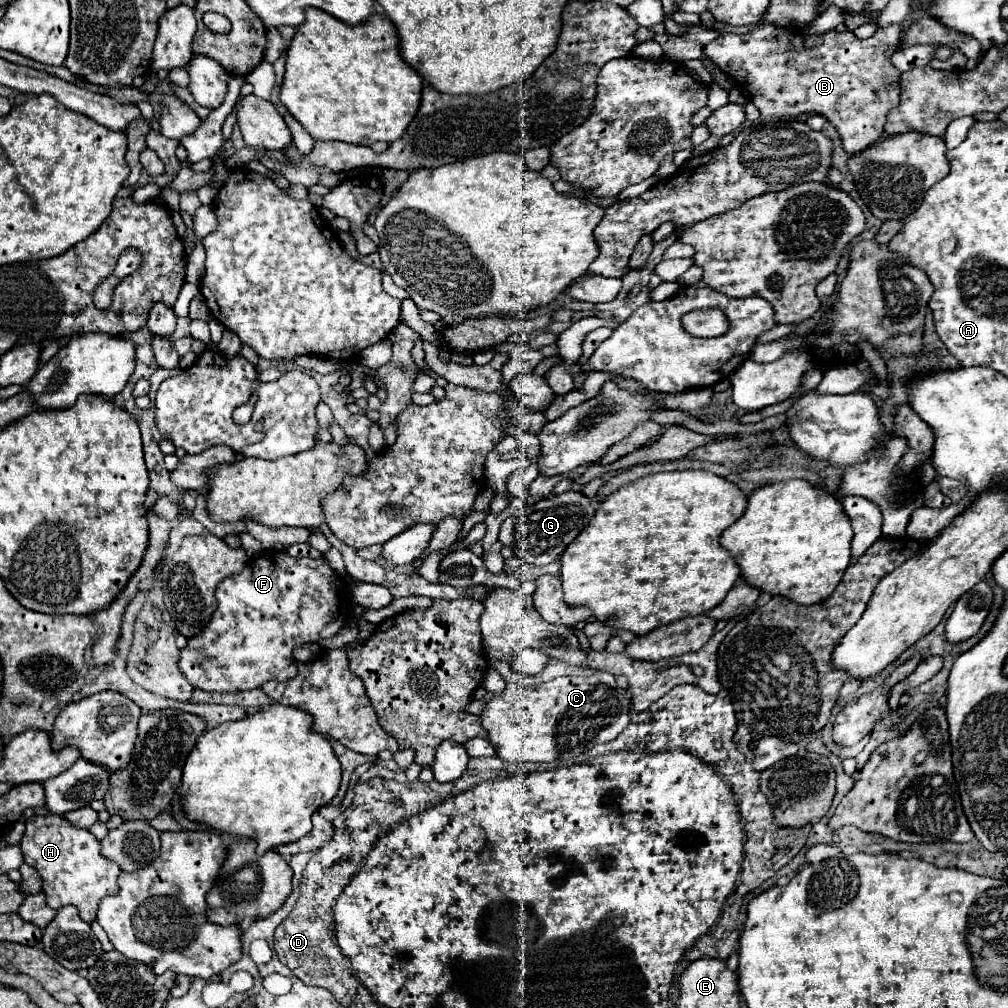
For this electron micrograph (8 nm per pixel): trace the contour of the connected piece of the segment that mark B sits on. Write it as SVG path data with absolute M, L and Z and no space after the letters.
M893 24L887 28L879 28L875 36L861 40L853 36L853 32L825 32L825 34L799 34L787 28L775 26L759 26L749 34L739 36L719 36L703 50L705 54L723 70L727 72L745 92L749 94L751 102L759 108L761 116L799 116L801 112L815 112L823 114L841 134L843 148L849 154L859 154L879 142L883 134L885 116L891 108L899 104L899 70L891 64L893 52L899 48L901 26Z

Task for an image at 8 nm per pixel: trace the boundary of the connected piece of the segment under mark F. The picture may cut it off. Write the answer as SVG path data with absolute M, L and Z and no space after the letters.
M265 550L241 574L221 580L215 598L219 606L213 620L179 658L185 678L205 692L243 692L269 680L291 680L297 674L293 648L335 636L349 616L341 578L323 558L293 558L277 550Z

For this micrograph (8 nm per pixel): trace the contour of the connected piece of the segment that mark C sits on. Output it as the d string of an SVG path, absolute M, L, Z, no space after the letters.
M597 670L591 676L561 676L543 684L533 684L529 676L521 682L507 684L507 688L489 698L483 712L479 714L481 726L487 730L487 740L493 744L497 756L507 762L553 762L553 760L569 760L587 752L595 744L611 742L619 736L629 720L627 708L631 708L631 700L627 698L627 690L617 688L615 676Z

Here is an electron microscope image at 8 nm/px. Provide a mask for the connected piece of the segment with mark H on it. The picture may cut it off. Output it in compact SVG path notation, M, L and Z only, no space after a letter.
M33 816L27 820L27 830L21 838L21 852L25 864L33 866L43 880L45 902L49 908L59 910L67 904L79 910L81 920L93 922L101 898L113 896L119 892L117 878L121 870L111 860L105 860L99 854L99 840L83 828L67 824L63 816Z

